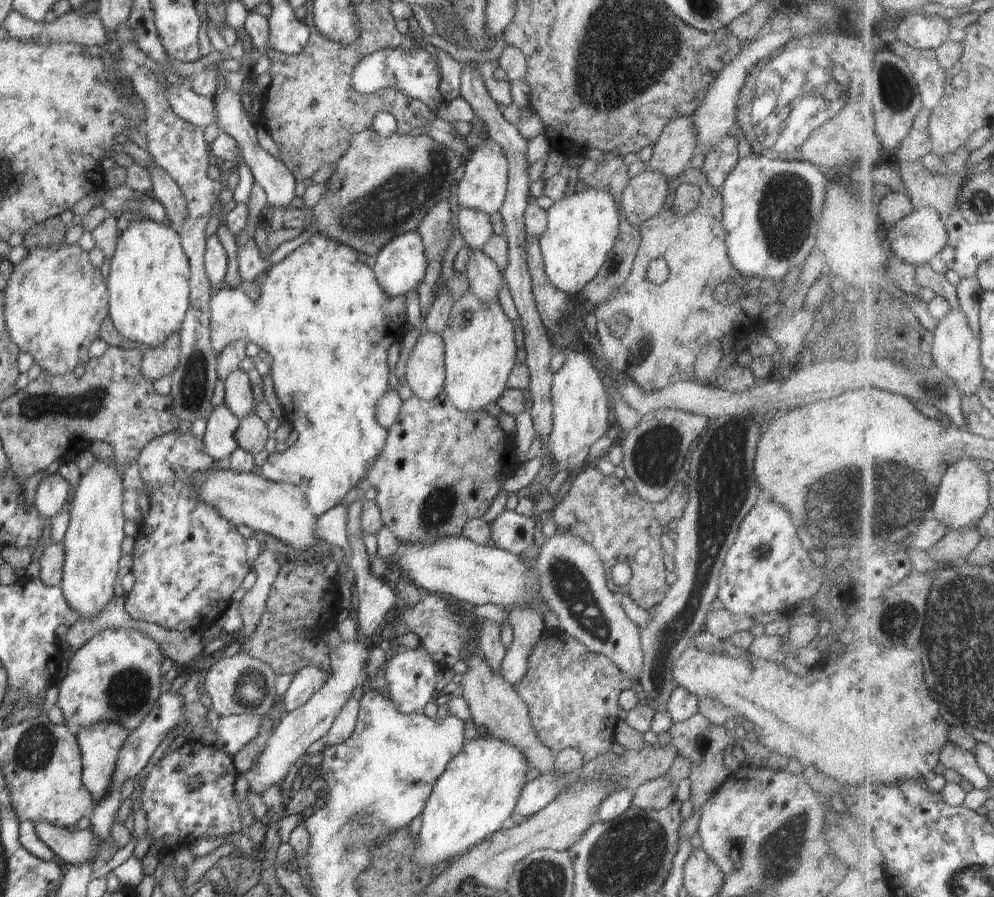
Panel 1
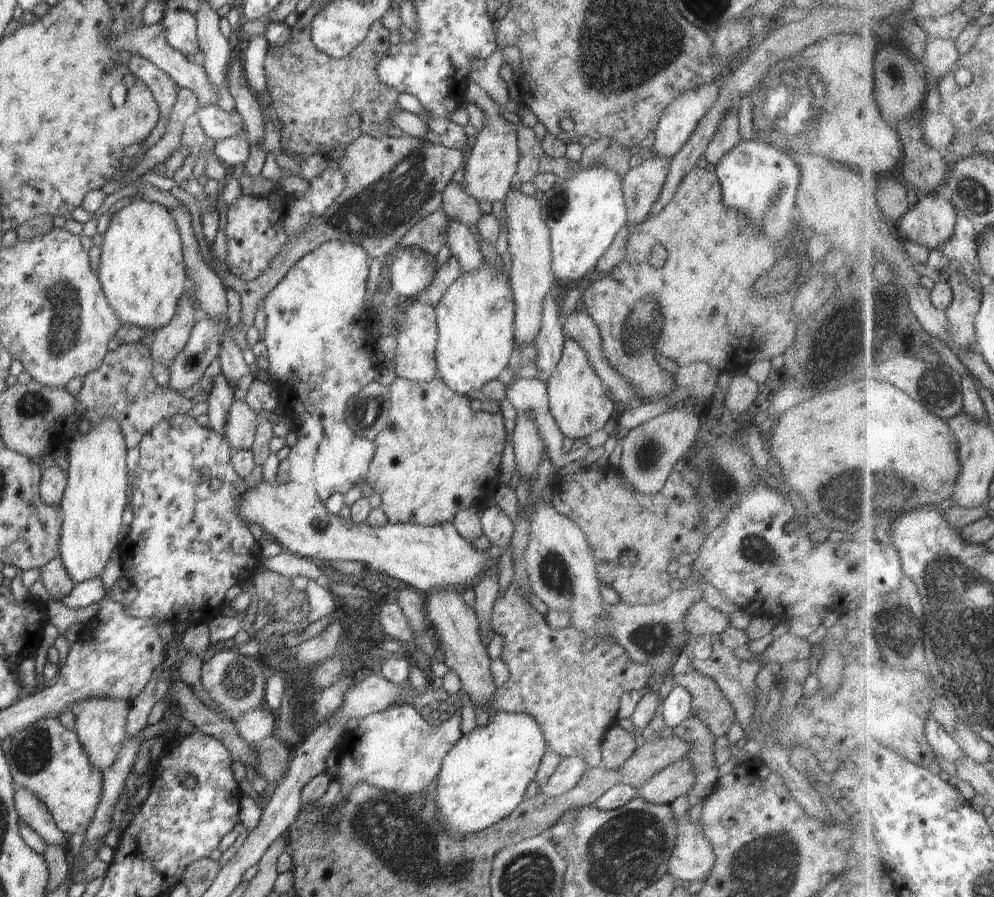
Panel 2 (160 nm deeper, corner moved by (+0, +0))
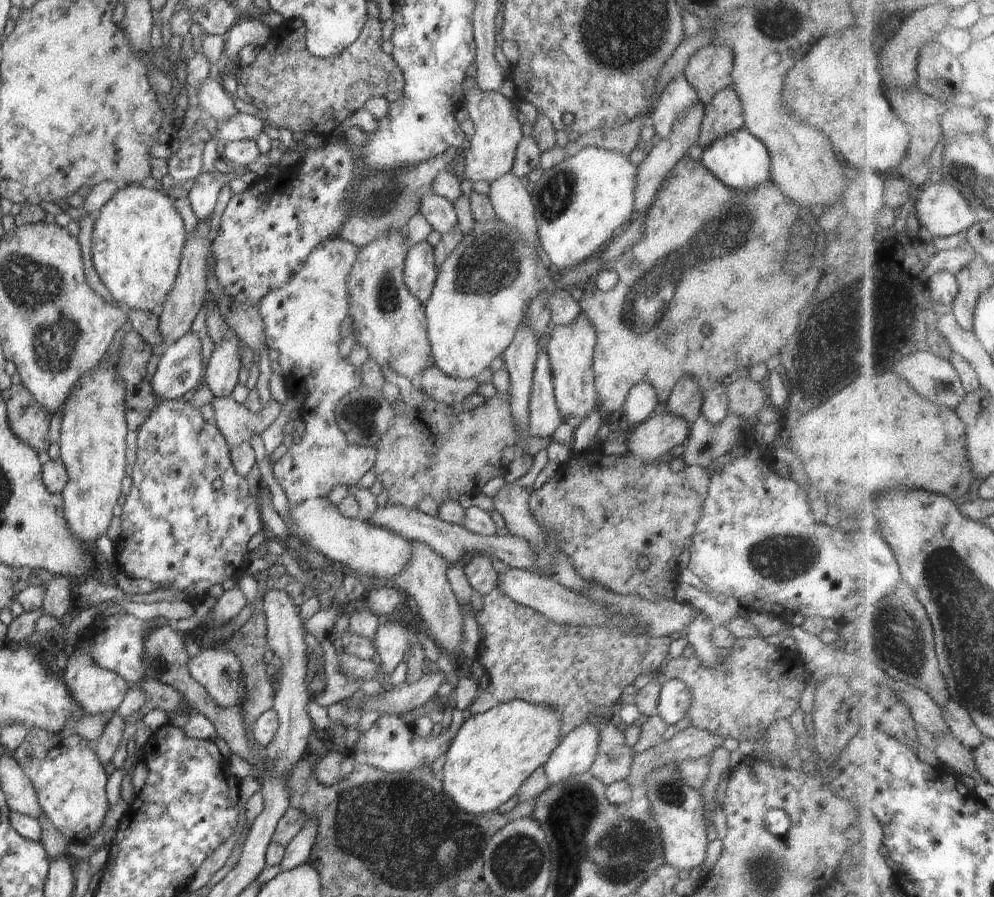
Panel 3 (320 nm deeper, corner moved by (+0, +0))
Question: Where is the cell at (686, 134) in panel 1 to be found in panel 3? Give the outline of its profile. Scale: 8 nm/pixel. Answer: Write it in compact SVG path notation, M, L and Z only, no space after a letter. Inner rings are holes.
M674 77L660 93L659 101L653 106L651 120L657 138L668 138L673 131L677 116L686 108L699 102L697 90L682 77Z

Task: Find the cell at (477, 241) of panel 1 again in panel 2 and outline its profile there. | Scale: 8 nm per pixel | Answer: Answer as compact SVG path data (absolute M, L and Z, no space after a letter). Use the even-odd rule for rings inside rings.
M450 181L442 193L441 209L444 213L458 222L464 223L468 228L476 226L479 216L482 215L480 206L460 183Z

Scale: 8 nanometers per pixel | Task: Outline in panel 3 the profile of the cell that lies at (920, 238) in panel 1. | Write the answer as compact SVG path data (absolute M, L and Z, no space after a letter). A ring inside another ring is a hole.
M935 178L923 187L923 193L915 205L923 232L929 234L931 238L960 234L962 230L969 231L978 222L971 203L960 192L960 189L952 184L944 184L944 182L935 184Z

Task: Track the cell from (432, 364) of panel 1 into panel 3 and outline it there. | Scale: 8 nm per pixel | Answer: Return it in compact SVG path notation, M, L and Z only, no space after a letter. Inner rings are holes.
M396 229L382 231L371 243L359 248L355 263L346 277L348 293L347 315L352 318L352 335L357 344L366 347L369 357L384 368L394 370L398 375L405 376L418 388L421 374L425 368L433 365L433 354L428 338L427 316L425 306L406 288L403 281L403 268L407 252L412 248L409 238Z

